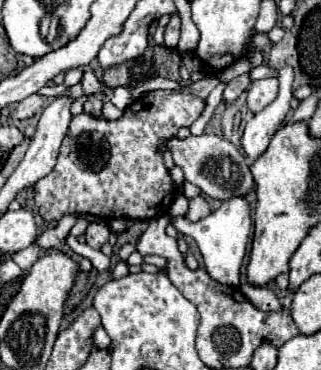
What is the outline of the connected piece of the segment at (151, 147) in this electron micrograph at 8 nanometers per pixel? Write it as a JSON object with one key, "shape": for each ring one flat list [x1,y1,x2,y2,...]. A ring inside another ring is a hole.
{"shape":[[157,90,147,94,141,104,137,112,129,106,119,120,89,114,73,116,55,170,33,186,35,204,43,220,61,220,73,212,93,214,103,220,151,220,169,208,173,194,163,190,163,180,173,178,165,168,161,146,179,128,191,126,201,116,205,102,189,90]]}

